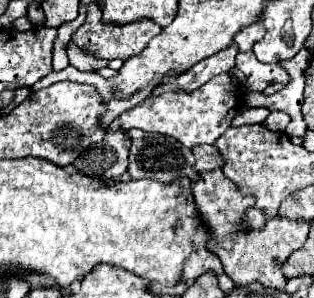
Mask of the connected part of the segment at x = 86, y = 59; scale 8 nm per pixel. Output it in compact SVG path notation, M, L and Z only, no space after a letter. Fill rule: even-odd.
M75 43L67 45L67 57L69 57L69 65L73 65L75 69L84 72L98 71L107 67L109 63L105 59L97 59L93 55L85 55L81 49L75 47Z

